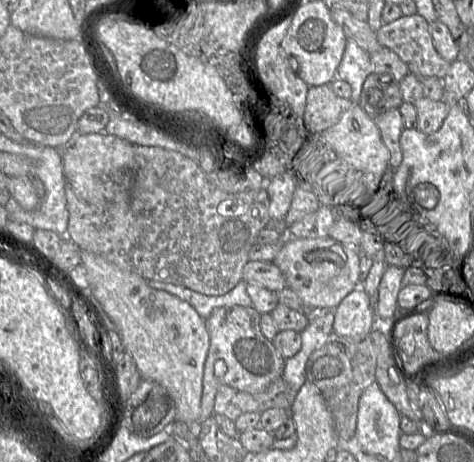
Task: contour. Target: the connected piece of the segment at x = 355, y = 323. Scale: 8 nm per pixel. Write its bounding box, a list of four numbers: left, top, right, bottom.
[333,287,380,341]

